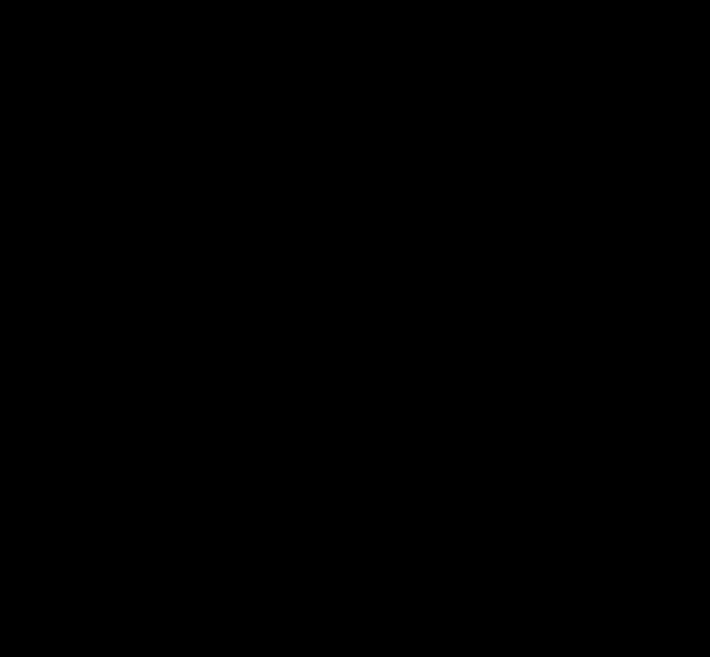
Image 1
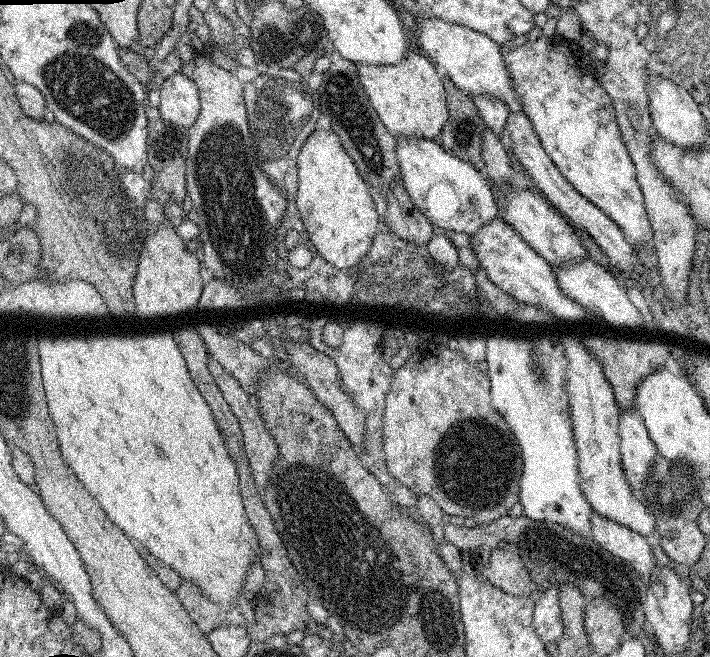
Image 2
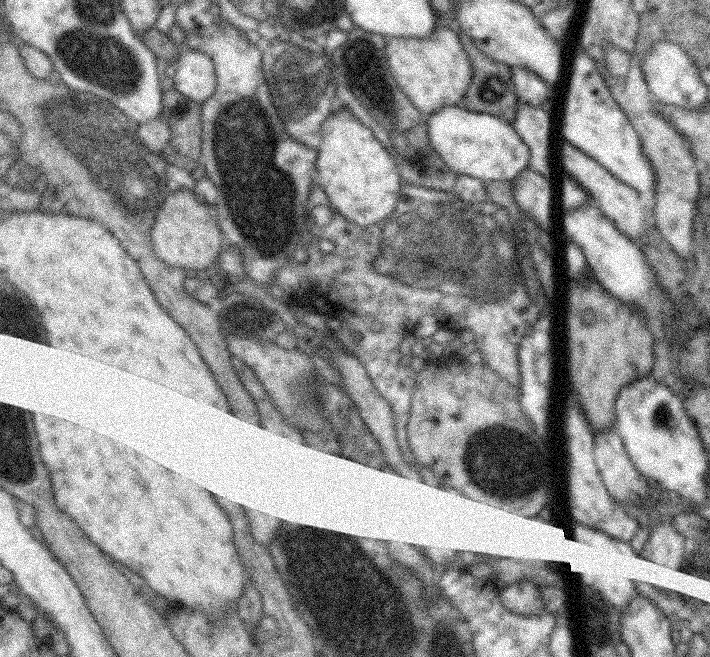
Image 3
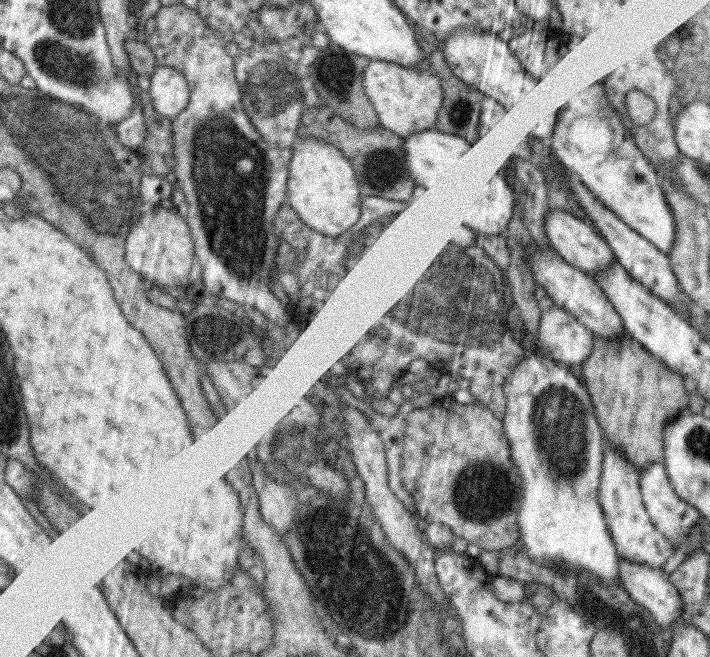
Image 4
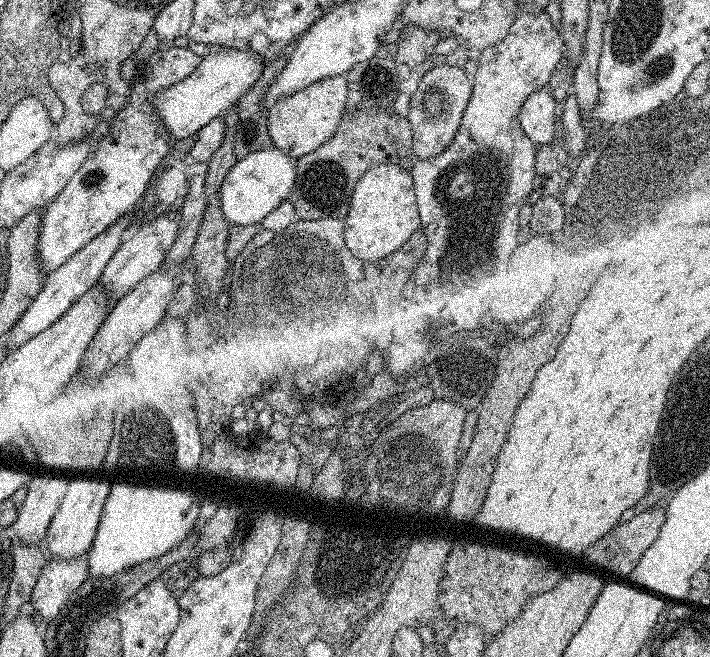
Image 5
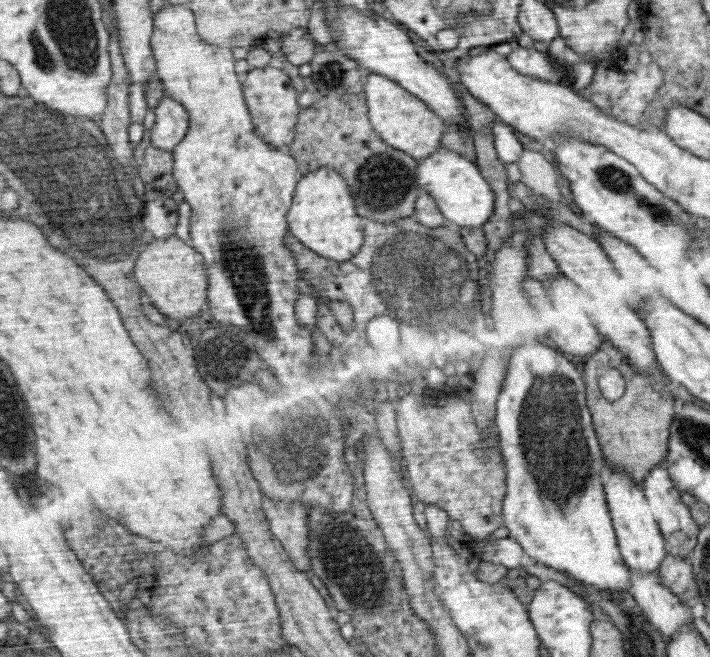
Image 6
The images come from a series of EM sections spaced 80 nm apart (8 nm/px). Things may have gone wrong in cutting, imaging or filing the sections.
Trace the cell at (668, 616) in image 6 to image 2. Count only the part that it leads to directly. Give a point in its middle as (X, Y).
(621, 542)

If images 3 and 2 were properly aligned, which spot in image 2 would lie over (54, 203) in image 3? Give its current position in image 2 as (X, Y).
(40, 262)

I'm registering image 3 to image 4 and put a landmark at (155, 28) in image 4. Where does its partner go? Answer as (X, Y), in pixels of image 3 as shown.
(181, 20)

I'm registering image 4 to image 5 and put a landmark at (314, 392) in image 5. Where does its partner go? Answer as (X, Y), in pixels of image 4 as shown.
(393, 374)

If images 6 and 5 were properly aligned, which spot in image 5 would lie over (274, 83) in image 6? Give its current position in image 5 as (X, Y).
(434, 86)

